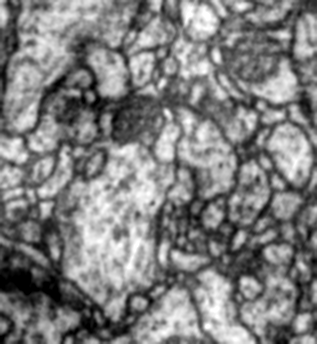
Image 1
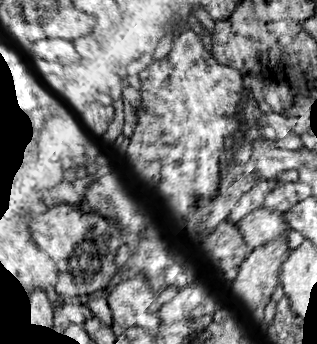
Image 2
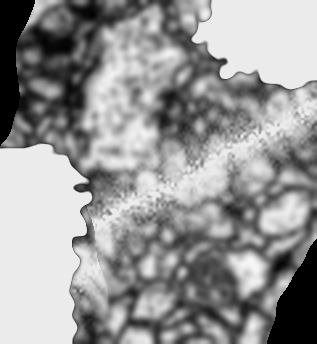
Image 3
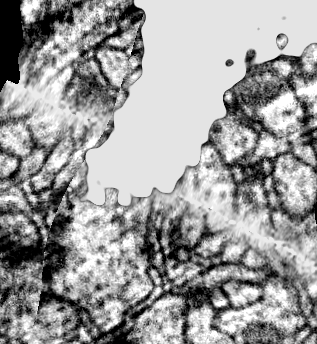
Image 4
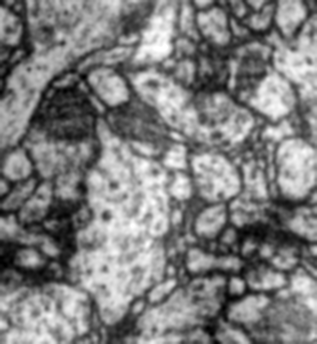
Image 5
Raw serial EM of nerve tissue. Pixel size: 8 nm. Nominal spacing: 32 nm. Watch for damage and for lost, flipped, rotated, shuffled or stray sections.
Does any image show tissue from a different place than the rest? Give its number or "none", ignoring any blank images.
none

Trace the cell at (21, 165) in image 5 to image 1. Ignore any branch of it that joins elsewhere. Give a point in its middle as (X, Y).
(9, 147)

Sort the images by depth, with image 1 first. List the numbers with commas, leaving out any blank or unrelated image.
1, 3, 4, 2, 5

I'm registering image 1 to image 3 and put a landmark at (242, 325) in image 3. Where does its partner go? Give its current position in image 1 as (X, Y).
(292, 35)

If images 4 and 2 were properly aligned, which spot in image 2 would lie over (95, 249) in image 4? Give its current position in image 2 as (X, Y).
(201, 116)

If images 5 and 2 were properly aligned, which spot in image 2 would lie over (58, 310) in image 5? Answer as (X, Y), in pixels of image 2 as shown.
(249, 41)

